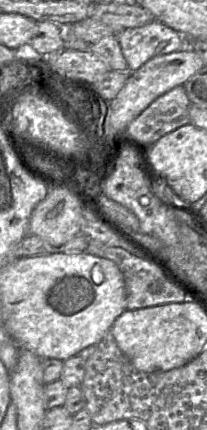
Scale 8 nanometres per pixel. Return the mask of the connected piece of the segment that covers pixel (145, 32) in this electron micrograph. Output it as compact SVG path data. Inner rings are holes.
M154 20L144 26L127 28L116 34L129 72L138 70L156 55L191 50L191 41L171 27Z

